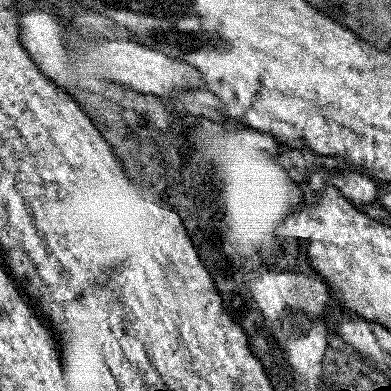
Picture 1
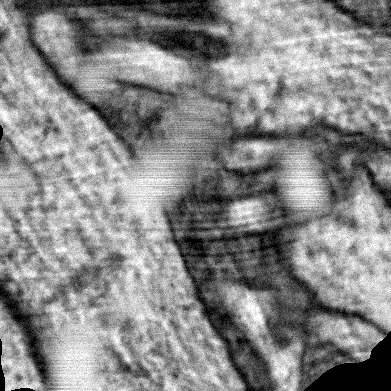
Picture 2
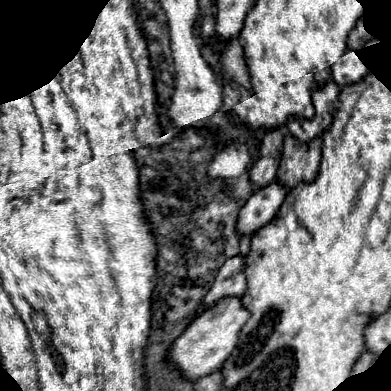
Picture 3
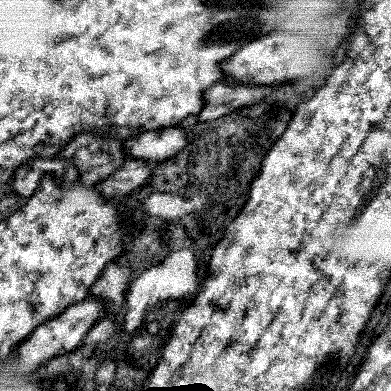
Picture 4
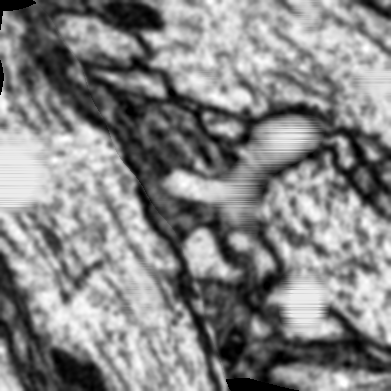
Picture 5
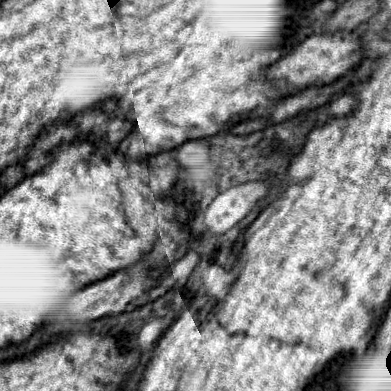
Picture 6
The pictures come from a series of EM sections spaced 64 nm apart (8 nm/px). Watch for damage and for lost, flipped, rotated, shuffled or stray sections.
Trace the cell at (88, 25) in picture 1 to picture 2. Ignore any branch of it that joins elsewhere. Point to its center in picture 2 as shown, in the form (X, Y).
(108, 27)

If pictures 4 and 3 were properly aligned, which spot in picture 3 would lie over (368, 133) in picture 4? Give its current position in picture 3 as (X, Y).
(80, 356)

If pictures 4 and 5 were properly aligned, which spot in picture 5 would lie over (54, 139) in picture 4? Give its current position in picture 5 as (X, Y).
(329, 119)

